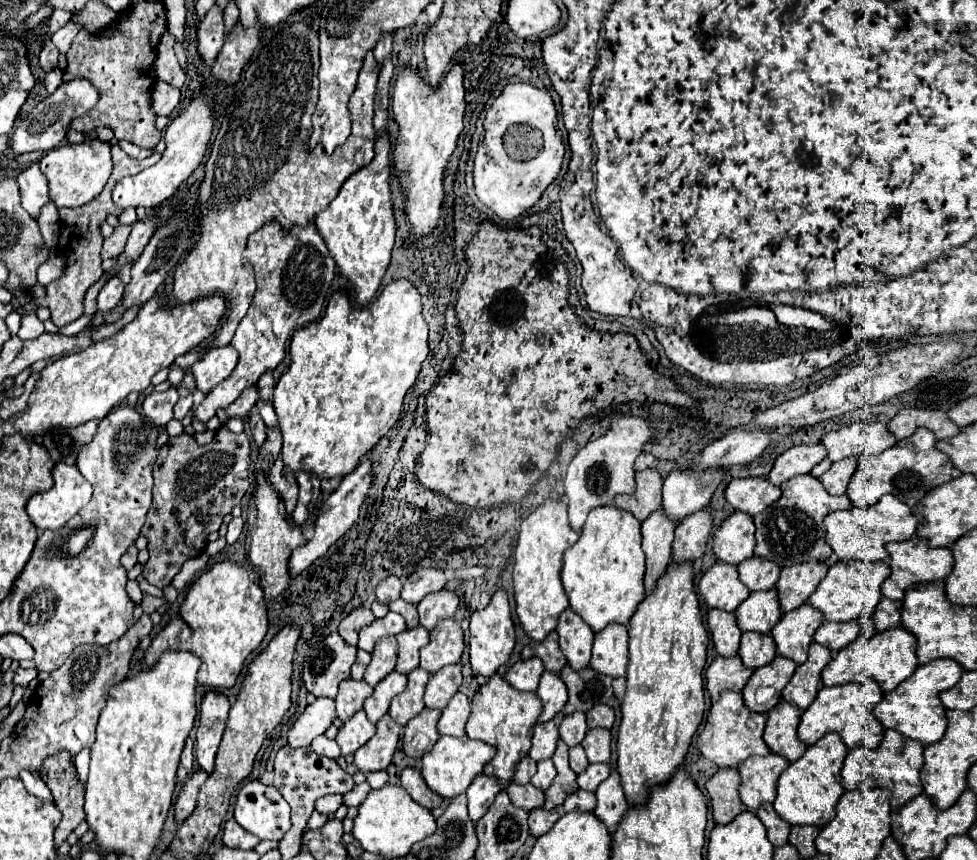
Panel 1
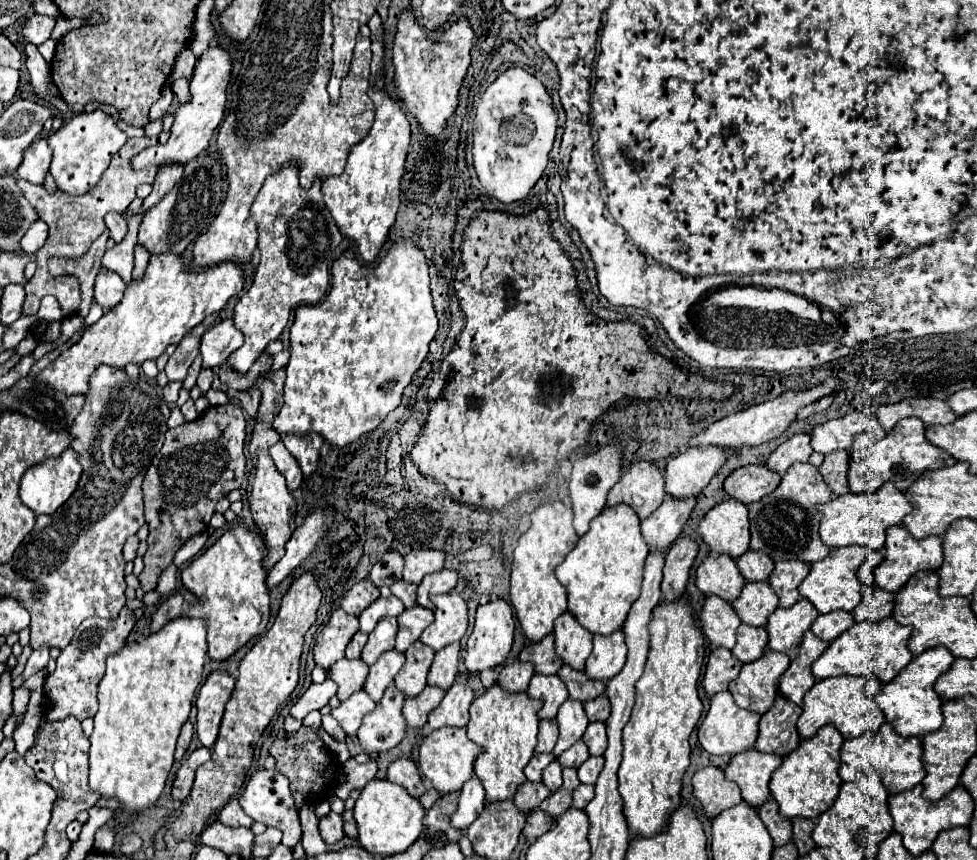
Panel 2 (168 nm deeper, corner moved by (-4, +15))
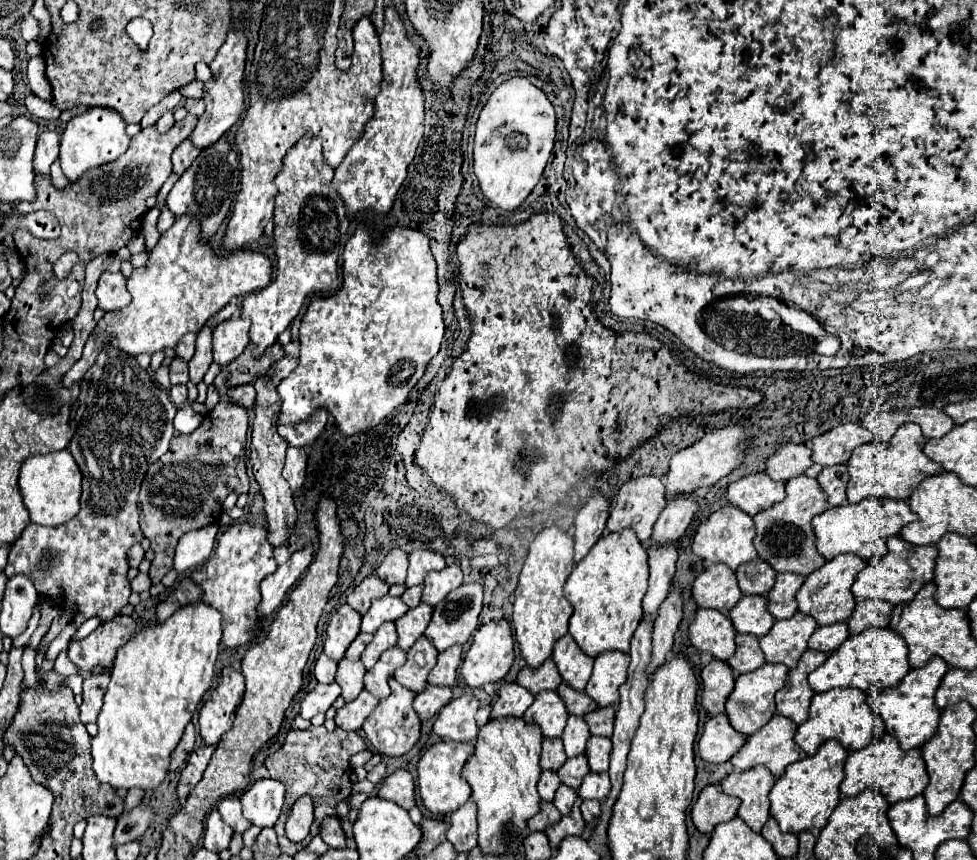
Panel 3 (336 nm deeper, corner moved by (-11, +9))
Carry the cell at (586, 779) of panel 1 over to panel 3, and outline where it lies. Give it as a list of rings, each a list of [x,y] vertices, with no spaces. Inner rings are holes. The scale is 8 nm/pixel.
[[[588,773],[578,789],[578,795],[582,799],[606,799],[610,793],[610,779],[608,779],[608,773],[600,773],[600,775],[594,775],[594,773]]]

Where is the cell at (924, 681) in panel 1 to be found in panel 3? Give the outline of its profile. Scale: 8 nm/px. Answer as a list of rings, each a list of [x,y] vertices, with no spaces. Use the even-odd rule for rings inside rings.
[[[932,657],[924,667],[910,669],[908,675],[900,681],[900,685],[884,689],[884,691],[868,697],[870,707],[884,721],[886,733],[890,733],[892,737],[898,737],[902,751],[920,749],[922,743],[936,733],[936,727],[940,721],[940,711],[934,705],[934,693],[946,671],[948,671],[948,665],[944,663],[944,659]]]

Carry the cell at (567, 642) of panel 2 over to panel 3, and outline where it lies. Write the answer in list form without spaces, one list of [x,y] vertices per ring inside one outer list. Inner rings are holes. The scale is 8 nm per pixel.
[[[564,635],[554,645],[552,661],[558,667],[558,673],[564,679],[564,683],[568,683],[576,691],[584,691],[584,687],[592,675],[594,659],[588,659],[588,655],[584,655],[580,651],[580,647],[576,647],[576,643],[572,643],[570,635]]]

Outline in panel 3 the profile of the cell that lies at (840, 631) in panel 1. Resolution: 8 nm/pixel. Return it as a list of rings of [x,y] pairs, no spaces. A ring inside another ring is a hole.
[[[832,623],[818,627],[814,635],[808,641],[810,649],[822,651],[822,653],[832,653],[836,647],[840,647],[848,639],[848,625],[846,623]]]

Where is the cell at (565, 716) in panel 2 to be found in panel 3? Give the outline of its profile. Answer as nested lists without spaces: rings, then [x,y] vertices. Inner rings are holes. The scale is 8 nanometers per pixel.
[[[574,715],[568,717],[566,729],[562,733],[562,741],[564,741],[564,751],[568,757],[576,757],[582,755],[586,749],[586,743],[590,739],[590,731],[584,719],[576,719]]]

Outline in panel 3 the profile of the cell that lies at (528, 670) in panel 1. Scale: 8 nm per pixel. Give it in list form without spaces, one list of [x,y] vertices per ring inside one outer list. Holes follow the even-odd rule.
[[[502,683],[498,691],[498,701],[492,705],[492,719],[504,719],[504,717],[522,717],[524,711],[532,705],[534,695],[530,691],[524,691],[518,683]]]

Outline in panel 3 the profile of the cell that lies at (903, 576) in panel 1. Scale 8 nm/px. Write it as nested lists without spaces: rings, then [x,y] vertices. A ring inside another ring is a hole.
[[[890,537],[886,545],[888,545],[888,553],[878,561],[868,561],[866,567],[858,573],[852,585],[852,595],[856,597],[856,601],[880,599],[880,601],[888,601],[890,605],[908,603],[914,599],[914,595],[920,591],[922,585],[932,581],[932,571],[936,565],[934,545],[918,547],[902,541],[900,537]]]

